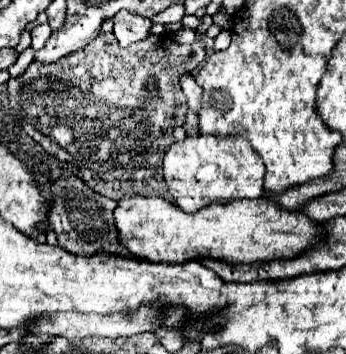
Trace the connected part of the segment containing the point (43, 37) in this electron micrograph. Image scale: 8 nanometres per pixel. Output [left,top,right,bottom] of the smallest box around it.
[32,24,52,50]

